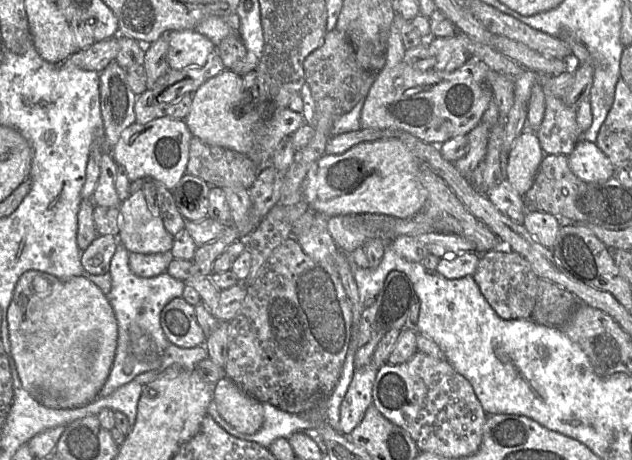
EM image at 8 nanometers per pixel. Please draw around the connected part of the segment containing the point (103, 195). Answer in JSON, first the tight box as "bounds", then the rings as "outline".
{"bounds":[91,151,122,206],"outline":[[[104,151],[100,159],[99,178],[91,198],[95,206],[120,206],[122,201],[115,189],[117,166],[110,152]]]}

